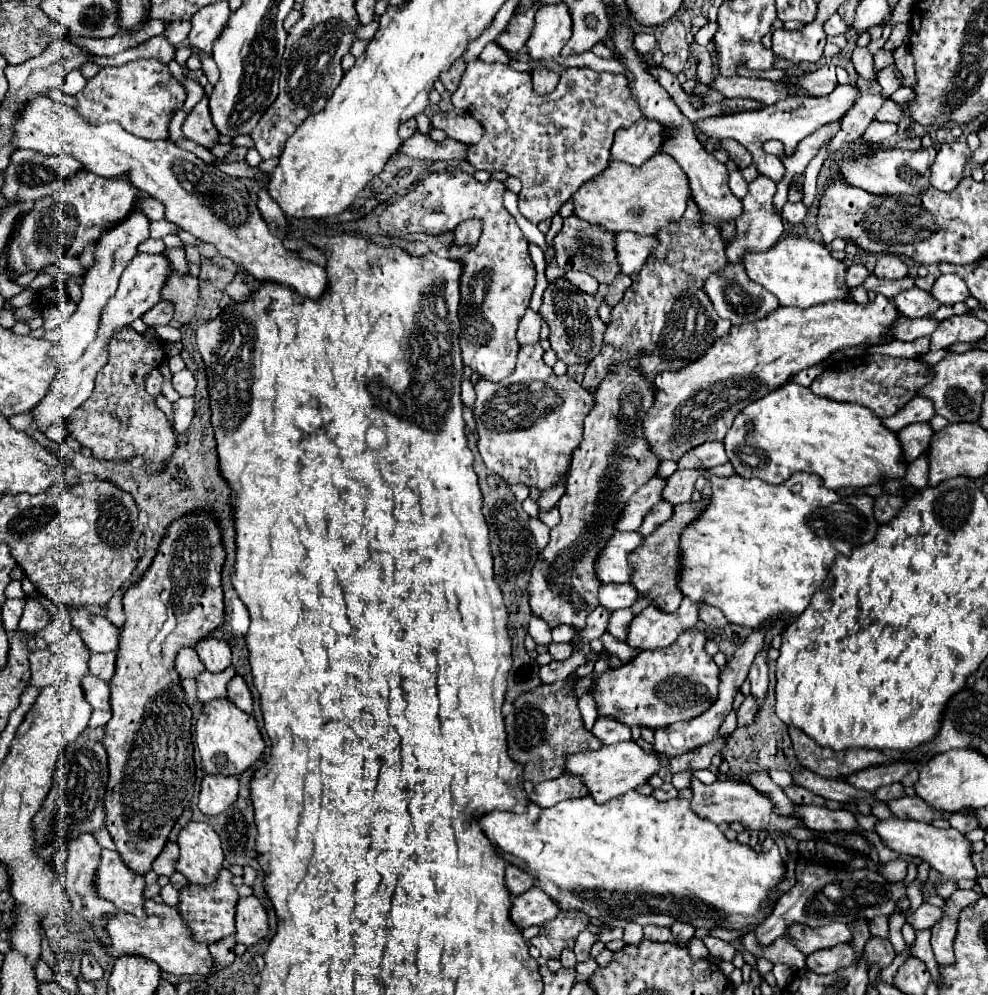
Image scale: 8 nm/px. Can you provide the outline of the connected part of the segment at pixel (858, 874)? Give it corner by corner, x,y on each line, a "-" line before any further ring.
798,861
796,865
796,885
778,899
772,915
756,929
756,939
760,945
770,945
774,939
782,937
784,929
792,923
804,923
808,927
828,925
832,921
852,923
858,919
874,919
876,915
890,917
898,909
898,901
908,897
904,881
892,883
884,879
880,871
872,871
868,867
846,871
836,869
816,861

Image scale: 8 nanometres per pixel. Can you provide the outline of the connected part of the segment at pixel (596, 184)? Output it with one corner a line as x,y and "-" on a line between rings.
656,153
640,167
610,161
610,165
598,177
584,183
572,199
574,215
588,223
602,225
612,233
632,231
638,235
656,235
670,221
680,221
692,195
686,173
676,159
666,153

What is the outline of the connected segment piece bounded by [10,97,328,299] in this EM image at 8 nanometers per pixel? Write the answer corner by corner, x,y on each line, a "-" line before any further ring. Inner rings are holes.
34,97
32,101
28,101
28,105
24,109
20,109
20,113
16,113
14,123
12,123
10,145
14,149
32,149
32,151
38,151
44,155
60,155
60,153
70,155
76,161
80,161
84,165
84,169
88,169
96,175
102,175
102,177
130,175
130,181
138,191
142,191
166,205
168,221
176,223
180,229
192,233
200,241
212,243
222,257
230,259
236,267
250,273
256,281
288,285
290,289
294,289
296,293
300,293
302,297
308,297
308,299
318,299
324,295
326,279
328,279
326,269
322,269
320,265
316,265
312,261
302,259
296,251
286,249
284,243
274,233
270,233
268,223
260,215
260,211
256,207
256,199
252,201
250,189
246,187
246,183
240,177
228,177
226,173
220,173
220,169
214,169
214,165
204,163
194,153
184,151
170,141
140,139
140,137
124,131
118,123
94,125
94,123
86,121
84,117
80,117
68,105
62,105
50,97

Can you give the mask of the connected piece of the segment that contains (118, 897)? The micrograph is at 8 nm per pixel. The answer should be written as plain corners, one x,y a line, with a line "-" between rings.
108,849
102,851
102,863
96,871
96,887
98,893
112,901
120,911
144,917
144,875
132,873
120,857
120,853
112,853

